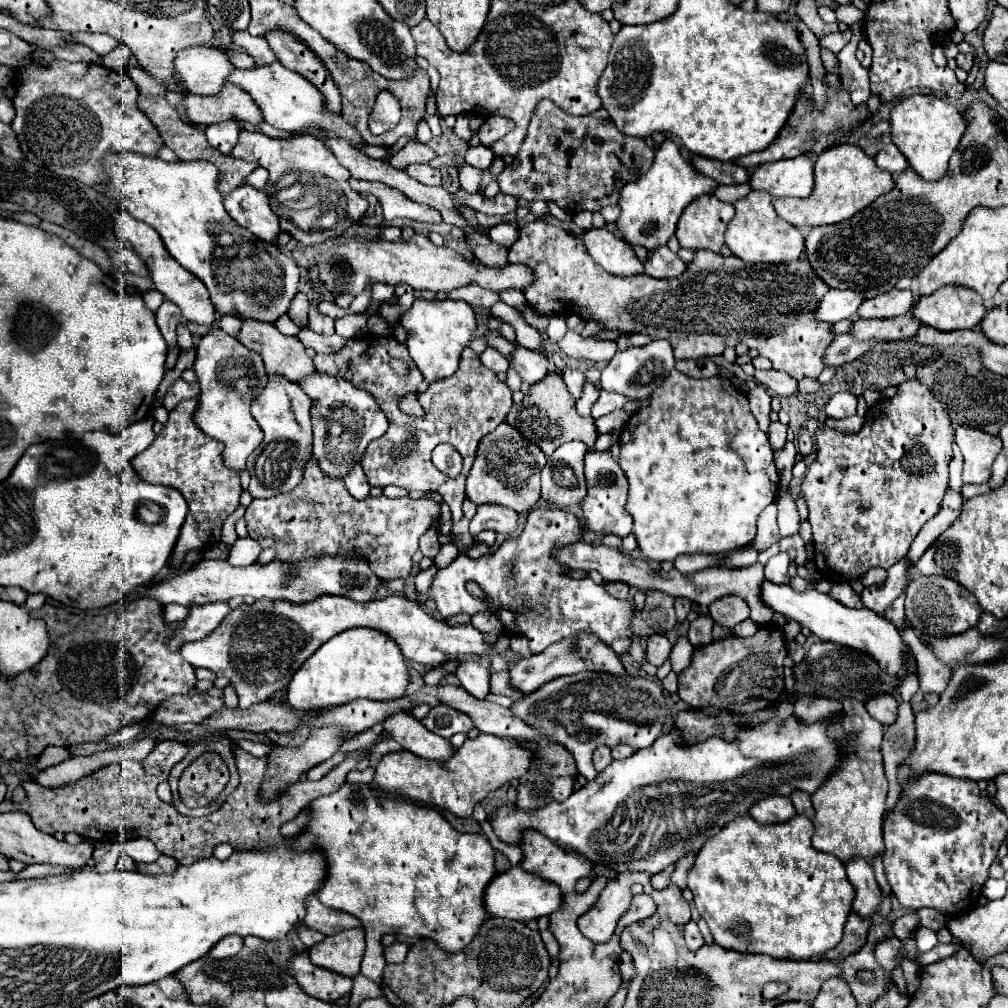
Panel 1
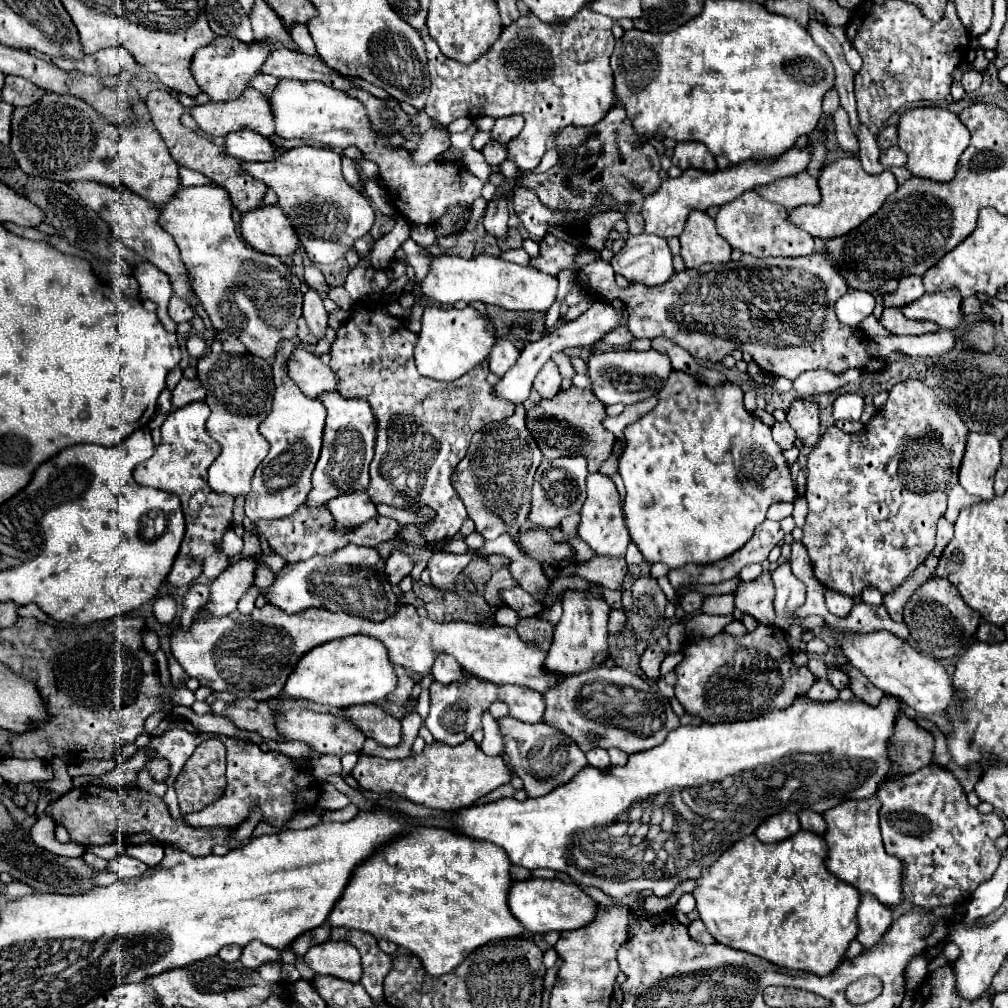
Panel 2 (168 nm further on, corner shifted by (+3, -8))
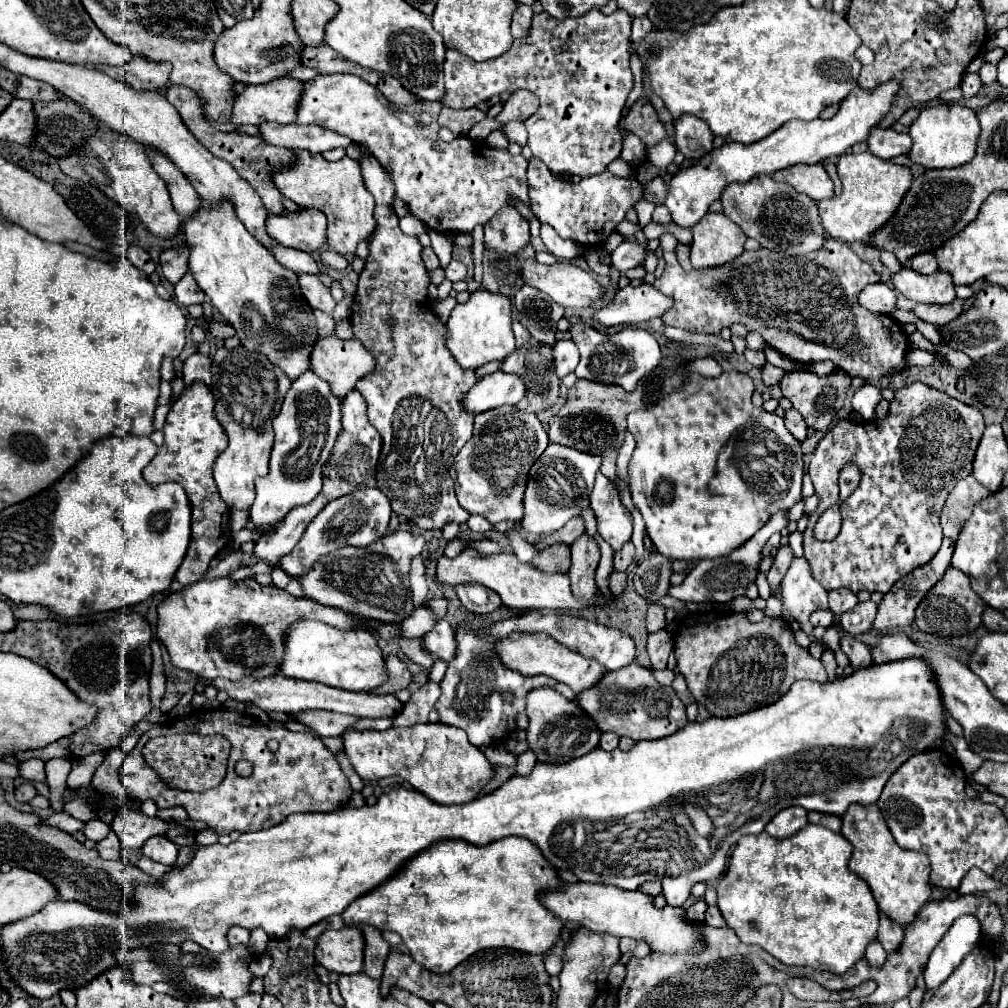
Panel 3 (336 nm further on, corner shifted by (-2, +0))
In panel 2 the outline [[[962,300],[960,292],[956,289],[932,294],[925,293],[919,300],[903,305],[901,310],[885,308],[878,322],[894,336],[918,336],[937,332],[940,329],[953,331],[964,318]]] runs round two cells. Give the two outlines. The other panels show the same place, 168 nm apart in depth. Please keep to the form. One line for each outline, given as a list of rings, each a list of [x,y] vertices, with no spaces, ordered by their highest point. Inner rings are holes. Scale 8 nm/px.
[[[956,289],[925,293],[919,300],[903,305],[901,311],[910,320],[930,321],[940,329],[953,331],[964,318],[962,300]]]
[[[885,308],[878,322],[894,336],[918,336],[940,330],[930,321],[910,320],[895,308]]]

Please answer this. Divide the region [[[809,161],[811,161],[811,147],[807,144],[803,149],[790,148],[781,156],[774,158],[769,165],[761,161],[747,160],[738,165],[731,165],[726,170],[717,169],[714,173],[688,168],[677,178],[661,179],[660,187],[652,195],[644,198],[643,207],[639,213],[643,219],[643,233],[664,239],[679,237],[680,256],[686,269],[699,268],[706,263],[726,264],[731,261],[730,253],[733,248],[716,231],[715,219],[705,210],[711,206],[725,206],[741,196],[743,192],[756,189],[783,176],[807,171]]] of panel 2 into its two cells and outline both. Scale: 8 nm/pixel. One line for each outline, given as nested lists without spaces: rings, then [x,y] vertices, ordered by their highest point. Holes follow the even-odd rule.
[[[807,144],[803,149],[790,148],[781,156],[774,158],[769,165],[761,161],[747,160],[738,165],[731,165],[726,170],[717,169],[714,173],[688,168],[677,178],[661,179],[660,187],[652,195],[644,198],[643,207],[639,213],[643,219],[643,233],[664,239],[680,237],[688,213],[696,210],[705,211],[711,206],[725,206],[747,190],[756,189],[783,176],[807,171],[809,161],[811,161],[811,147]]]
[[[696,210],[688,213],[679,237],[680,256],[687,268],[704,264],[726,264],[731,261],[730,244],[716,231],[715,219],[707,212]]]

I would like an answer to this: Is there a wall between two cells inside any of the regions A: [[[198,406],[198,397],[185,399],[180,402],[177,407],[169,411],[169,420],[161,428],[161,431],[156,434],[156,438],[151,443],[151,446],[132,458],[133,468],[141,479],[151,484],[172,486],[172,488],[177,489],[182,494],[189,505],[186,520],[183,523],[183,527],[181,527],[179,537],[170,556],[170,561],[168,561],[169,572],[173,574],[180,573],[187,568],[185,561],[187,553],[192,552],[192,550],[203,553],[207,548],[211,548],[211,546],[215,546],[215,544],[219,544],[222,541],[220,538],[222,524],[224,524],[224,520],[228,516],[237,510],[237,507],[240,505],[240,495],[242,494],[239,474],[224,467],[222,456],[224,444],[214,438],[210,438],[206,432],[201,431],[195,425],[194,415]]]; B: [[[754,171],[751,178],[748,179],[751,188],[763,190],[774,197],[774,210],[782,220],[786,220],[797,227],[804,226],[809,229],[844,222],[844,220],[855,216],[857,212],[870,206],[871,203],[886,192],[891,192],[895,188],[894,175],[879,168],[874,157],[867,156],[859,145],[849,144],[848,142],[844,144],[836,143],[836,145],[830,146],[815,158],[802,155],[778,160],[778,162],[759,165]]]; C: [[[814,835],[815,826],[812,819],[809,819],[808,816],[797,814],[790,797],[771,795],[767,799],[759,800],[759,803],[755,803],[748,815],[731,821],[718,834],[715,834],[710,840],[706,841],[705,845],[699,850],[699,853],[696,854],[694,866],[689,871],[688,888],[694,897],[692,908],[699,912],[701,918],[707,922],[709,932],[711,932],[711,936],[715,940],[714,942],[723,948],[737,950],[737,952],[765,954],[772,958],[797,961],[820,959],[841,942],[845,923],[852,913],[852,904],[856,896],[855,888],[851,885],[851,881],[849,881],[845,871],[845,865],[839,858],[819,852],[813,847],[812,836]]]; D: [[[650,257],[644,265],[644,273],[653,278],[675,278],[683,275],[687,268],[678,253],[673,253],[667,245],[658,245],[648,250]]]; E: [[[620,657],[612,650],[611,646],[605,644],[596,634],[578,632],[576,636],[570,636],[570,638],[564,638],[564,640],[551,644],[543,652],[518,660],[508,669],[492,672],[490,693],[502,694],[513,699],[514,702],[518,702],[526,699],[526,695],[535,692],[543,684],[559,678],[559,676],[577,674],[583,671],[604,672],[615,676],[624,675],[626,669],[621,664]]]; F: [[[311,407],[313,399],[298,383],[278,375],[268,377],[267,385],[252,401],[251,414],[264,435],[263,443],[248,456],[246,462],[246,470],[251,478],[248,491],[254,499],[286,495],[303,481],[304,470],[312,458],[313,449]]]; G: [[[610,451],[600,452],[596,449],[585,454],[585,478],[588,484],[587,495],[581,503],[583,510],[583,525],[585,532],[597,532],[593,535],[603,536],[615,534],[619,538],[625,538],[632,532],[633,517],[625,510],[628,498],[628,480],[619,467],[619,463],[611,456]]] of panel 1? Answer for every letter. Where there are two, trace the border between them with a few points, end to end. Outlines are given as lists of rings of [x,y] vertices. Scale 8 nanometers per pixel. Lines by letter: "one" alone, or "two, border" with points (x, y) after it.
A: one
B: two, border (814, 158), (813, 188), (810, 194), (802, 197), (786, 196), (774, 198)
C: two, border (748, 815), (765, 826), (772, 823), (786, 822), (793, 815), (796, 815)
D: one
E: two, border (509, 668), (511, 683), (526, 694)
F: one
G: one

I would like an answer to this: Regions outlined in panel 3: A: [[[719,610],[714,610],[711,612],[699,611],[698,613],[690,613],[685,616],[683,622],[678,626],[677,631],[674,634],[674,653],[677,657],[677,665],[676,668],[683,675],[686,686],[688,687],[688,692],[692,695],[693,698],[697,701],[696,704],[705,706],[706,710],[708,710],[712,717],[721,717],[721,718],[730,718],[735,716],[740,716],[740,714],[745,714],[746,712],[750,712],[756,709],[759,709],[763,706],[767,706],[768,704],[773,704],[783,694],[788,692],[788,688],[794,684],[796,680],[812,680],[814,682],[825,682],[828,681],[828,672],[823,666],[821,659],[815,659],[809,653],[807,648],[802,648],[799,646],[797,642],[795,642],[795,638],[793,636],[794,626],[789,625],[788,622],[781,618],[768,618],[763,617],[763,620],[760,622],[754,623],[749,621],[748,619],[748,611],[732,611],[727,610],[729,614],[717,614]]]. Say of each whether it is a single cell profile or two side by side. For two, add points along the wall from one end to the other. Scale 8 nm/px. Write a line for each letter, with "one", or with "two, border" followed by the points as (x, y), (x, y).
A: one

